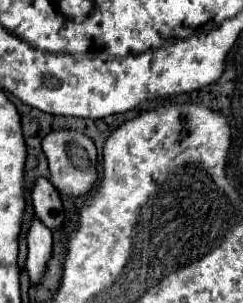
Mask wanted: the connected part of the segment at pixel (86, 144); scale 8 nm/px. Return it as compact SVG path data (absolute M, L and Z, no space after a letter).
M52 131L44 137L42 149L46 153L50 165L50 183L68 197L88 195L99 180L98 165L96 165L96 147L92 139L78 131Z

